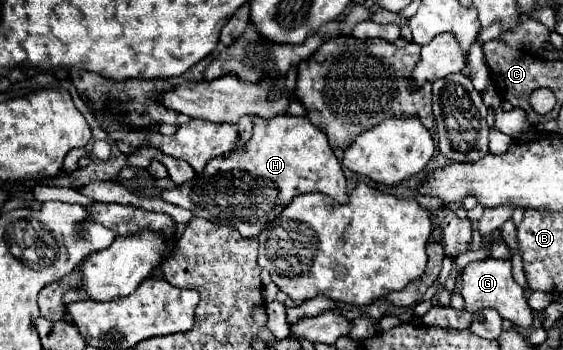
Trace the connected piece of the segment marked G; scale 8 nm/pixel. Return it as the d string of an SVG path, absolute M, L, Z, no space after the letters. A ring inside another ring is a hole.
M487 257L487 259L481 259L481 261L473 261L463 269L461 279L463 279L461 295L465 299L467 311L475 313L479 309L493 307L493 309L499 311L499 315L503 319L509 319L517 327L529 327L533 323L533 309L527 305L523 289L513 279L513 265L511 265L509 259Z

